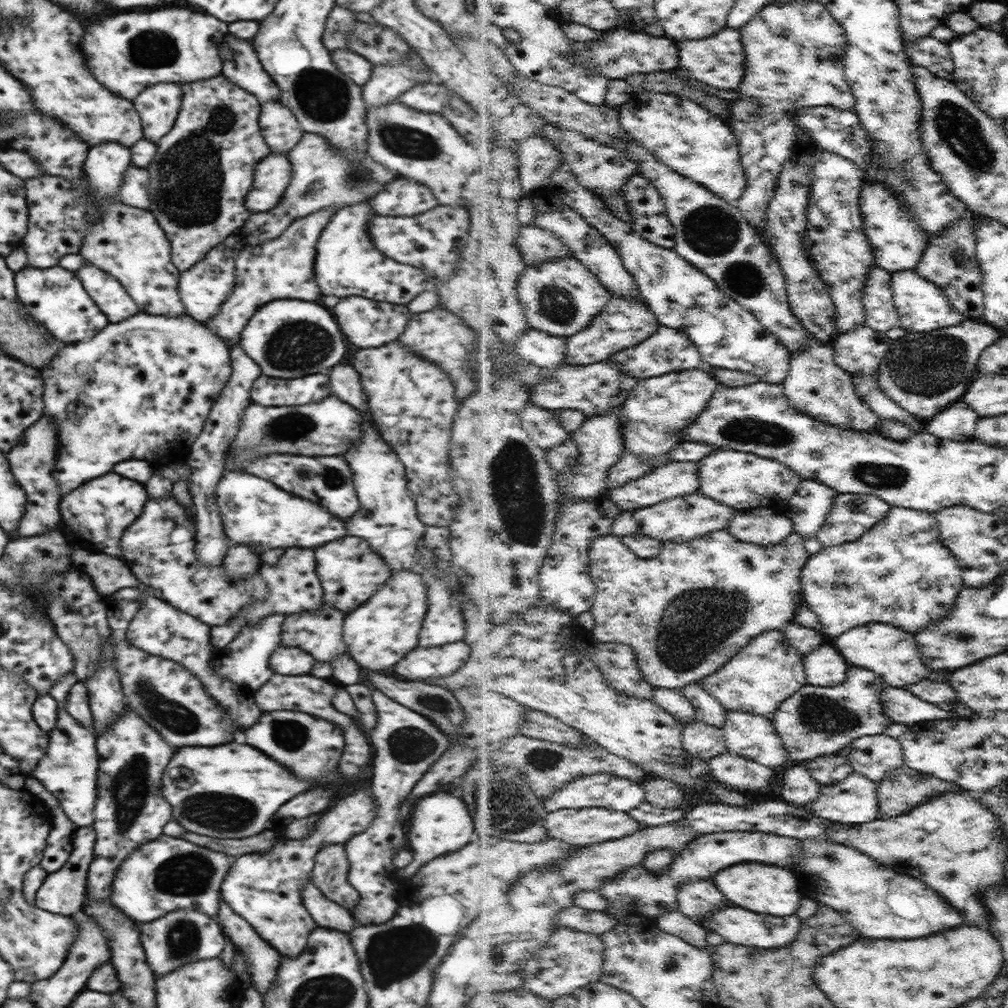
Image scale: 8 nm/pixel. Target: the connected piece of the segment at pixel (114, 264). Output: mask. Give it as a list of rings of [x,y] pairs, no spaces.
[[[110,199],[99,204],[99,212],[101,219],[89,226],[80,256],[116,278],[140,312],[169,317],[186,315],[178,288],[181,272],[172,265],[170,242],[154,214]]]

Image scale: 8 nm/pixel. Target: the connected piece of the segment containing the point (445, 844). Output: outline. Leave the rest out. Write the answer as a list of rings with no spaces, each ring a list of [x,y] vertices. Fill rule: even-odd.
[[[438,792],[432,796],[422,798],[416,806],[414,812],[410,814],[410,826],[408,826],[408,844],[414,850],[414,860],[406,866],[397,869],[400,878],[410,878],[418,872],[420,866],[424,866],[426,862],[430,862],[436,856],[448,854],[448,852],[456,852],[462,846],[470,844],[470,840],[474,840],[474,828],[472,828],[472,818],[466,810],[466,804],[458,798],[454,798],[452,794],[446,792]]]

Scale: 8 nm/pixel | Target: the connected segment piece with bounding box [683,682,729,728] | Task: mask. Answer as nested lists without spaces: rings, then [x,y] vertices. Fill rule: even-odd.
[[[700,683],[689,684],[683,688],[683,692],[690,700],[693,700],[697,708],[697,721],[724,728],[729,722],[729,709],[722,701],[714,696],[706,685]]]

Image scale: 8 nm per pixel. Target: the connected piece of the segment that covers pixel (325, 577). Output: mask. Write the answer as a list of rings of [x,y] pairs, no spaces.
[[[344,536],[342,540],[334,540],[315,548],[315,573],[320,579],[323,588],[323,600],[328,606],[337,608],[342,612],[353,611],[364,604],[391,576],[392,572],[387,567],[383,558],[373,551],[367,540],[360,540],[356,536]]]

